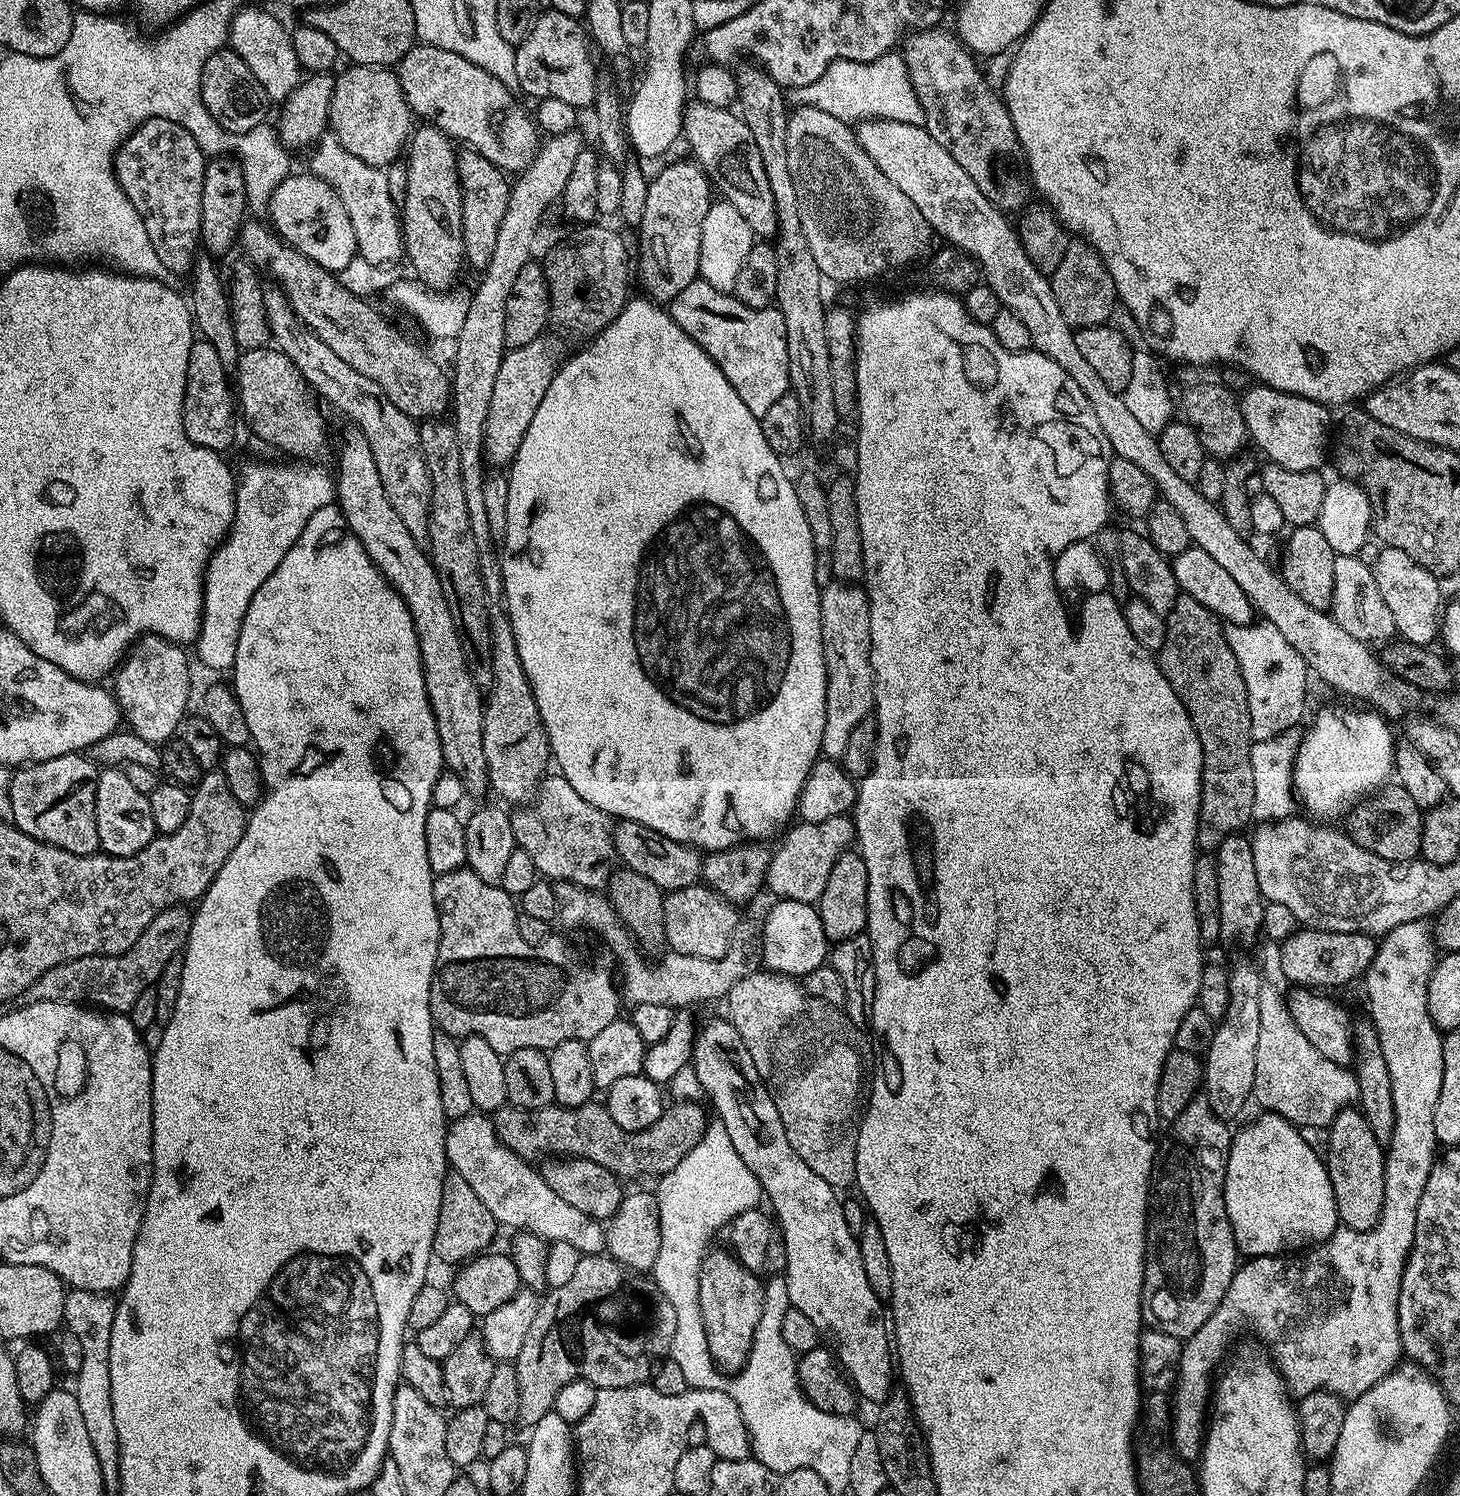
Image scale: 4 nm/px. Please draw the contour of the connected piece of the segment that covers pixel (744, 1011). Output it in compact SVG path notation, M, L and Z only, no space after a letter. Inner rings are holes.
M757 970L751 972L746 978L742 978L742 982L738 982L738 986L734 986L728 991L726 1003L728 1003L726 1019L734 1026L734 1030L738 1030L746 1050L750 1050L750 1058L754 1058L754 1070L758 1070L770 1098L774 1098L774 1106L778 1106L778 1118L782 1118L786 1138L790 1138L790 1146L794 1146L798 1158L802 1158L802 1162L806 1162L806 1166L810 1166L810 1170L814 1170L814 1174L818 1174L818 1178L826 1178L826 1182L831 1188L843 1190L847 1184L849 1187L856 1179L858 1130L866 1107L866 1072L864 1076L864 1064L871 1065L874 1060L873 1049L868 1049L868 1040L864 1037L865 1029L861 1025L855 1024L848 1017L848 1013L844 1011L843 1007L817 996L811 996L804 989L804 985L799 979L790 976L777 976L775 972L767 970Z

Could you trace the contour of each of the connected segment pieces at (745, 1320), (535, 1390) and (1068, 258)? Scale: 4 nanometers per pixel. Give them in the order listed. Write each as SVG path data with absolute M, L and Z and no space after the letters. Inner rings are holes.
M709 1250L704 1253L698 1278L698 1306L712 1361L725 1373L739 1372L752 1352L754 1330L764 1313L764 1284L760 1278L757 1273L742 1266L731 1251Z
M608 1254L599 1256L581 1255L574 1278L570 1278L570 1282L566 1282L566 1286L551 1289L539 1301L539 1306L538 1314L534 1314L534 1322L531 1324L528 1333L526 1333L526 1342L522 1342L522 1350L518 1350L514 1361L516 1373L518 1374L518 1420L519 1423L522 1422L525 1426L535 1424L543 1415L551 1412L554 1406L554 1398L558 1398L558 1390L562 1390L562 1386L566 1386L570 1382L585 1380L593 1384L598 1390L601 1388L625 1388L635 1384L646 1384L652 1379L652 1369L656 1367L659 1361L669 1355L668 1347L674 1338L674 1326L676 1325L674 1306L670 1306L670 1302L666 1302L662 1290L658 1290L658 1286L647 1275L625 1267Z
M1069 243L1066 254L1062 254L1062 262L1058 262L1058 270L1050 274L1050 281L1058 309L1074 330L1107 324L1113 319L1112 311L1118 308L1114 278L1110 278L1102 258L1092 249L1091 244Z

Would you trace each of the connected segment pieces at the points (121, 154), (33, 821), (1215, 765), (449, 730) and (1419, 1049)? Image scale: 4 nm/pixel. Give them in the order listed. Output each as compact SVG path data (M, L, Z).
M150 118L142 122L125 138L124 143L116 149L114 171L120 188L134 202L134 210L142 218L146 226L146 234L150 234L150 246L154 246L154 254L162 261L162 266L173 277L191 273L192 265L198 255L200 243L200 219L202 218L202 178L206 157L194 142L187 130L182 130L178 122L170 122L166 118Z
M78 752L17 767L8 782L11 823L27 836L58 846L75 856L97 855L100 843L94 802L100 774L96 761Z
M1183 595L1174 602L1166 617L1166 642L1158 653L1158 663L1162 674L1174 686L1174 694L1186 706L1190 722L1198 734L1202 746L1202 770L1200 771L1200 821L1196 831L1196 843L1205 853L1212 854L1226 838L1243 833L1248 823L1253 823L1254 777L1251 766L1253 738L1250 734L1250 706L1246 702L1246 682L1238 670L1238 662L1224 638L1225 625L1214 613Z
M353 423L344 425L340 432L340 449L336 452L335 503L348 523L348 529L366 550L370 562L374 562L389 586L408 607L418 638L430 710L438 726L438 742L442 742L445 769L458 776L469 797L480 796L490 788L486 750L482 750L485 701L482 699L482 688L480 692L464 661L465 641L450 614L450 606L446 606L446 594L442 594L442 582L429 553L410 534L410 530L406 530L405 523L398 518L397 511L386 498L366 437Z
M1427 919L1402 922L1402 926L1394 926L1394 930L1383 933L1374 958L1362 977L1364 992L1368 995L1367 1015L1378 1030L1382 1058L1386 1058L1386 1070L1390 1070L1390 1082L1394 1090L1394 1134L1386 1141L1382 1214L1376 1225L1365 1232L1340 1226L1329 1240L1323 1240L1321 1244L1299 1254L1254 1256L1245 1259L1237 1267L1214 1314L1210 1314L1210 1318L1202 1322L1202 1330L1183 1341L1180 1363L1175 1365L1176 1397L1173 1395L1170 1400L1172 1443L1175 1444L1176 1451L1189 1462L1195 1461L1201 1455L1206 1417L1210 1412L1208 1399L1213 1399L1214 1396L1213 1377L1229 1355L1233 1347L1232 1339L1239 1332L1252 1331L1257 1336L1255 1339L1270 1353L1270 1359L1280 1372L1287 1391L1293 1392L1293 1397L1296 1398L1314 1390L1333 1392L1341 1398L1355 1398L1370 1390L1370 1386L1377 1384L1383 1376L1389 1376L1392 1369L1401 1363L1398 1290L1402 1286L1402 1270L1414 1242L1418 1202L1422 1202L1426 1178L1430 1178L1432 1163L1438 1155L1434 1134L1434 1106L1438 1106L1438 1094L1442 1094L1444 1037L1441 1029L1430 1018L1427 1002L1430 974L1437 959L1438 945L1433 925Z

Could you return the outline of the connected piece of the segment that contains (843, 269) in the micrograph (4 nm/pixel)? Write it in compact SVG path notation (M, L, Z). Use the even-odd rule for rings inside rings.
M793 107L786 126L786 151L790 177L794 180L798 198L802 231L825 281L837 280L840 284L848 284L851 280L868 280L891 268L900 268L918 259L924 251L929 251L928 243L934 240L932 228L914 203L886 178L866 154L853 125L834 118L834 114L826 114L826 110Z

